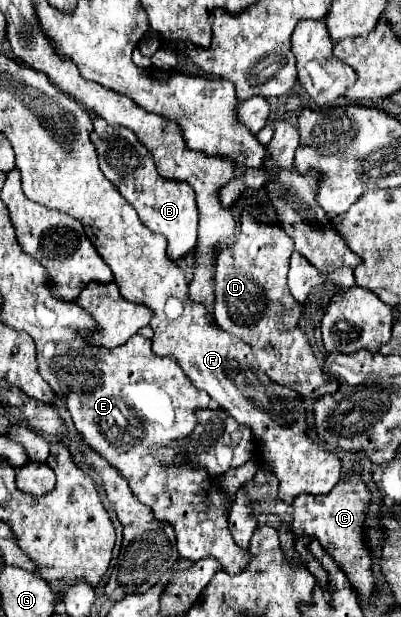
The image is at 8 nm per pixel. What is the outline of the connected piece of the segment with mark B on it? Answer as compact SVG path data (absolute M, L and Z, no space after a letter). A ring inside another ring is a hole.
M101 116L95 118L91 142L97 150L99 168L107 180L111 180L121 196L137 210L141 222L155 232L161 232L169 242L169 258L179 260L197 242L197 202L195 192L187 182L167 180L157 174L151 152L139 142L133 130L125 126L107 124Z

